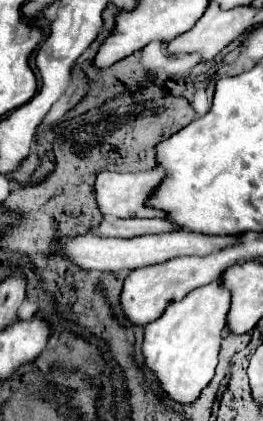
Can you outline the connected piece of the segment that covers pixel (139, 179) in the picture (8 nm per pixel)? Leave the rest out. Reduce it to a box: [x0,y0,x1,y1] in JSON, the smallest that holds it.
[95,171,165,217]

